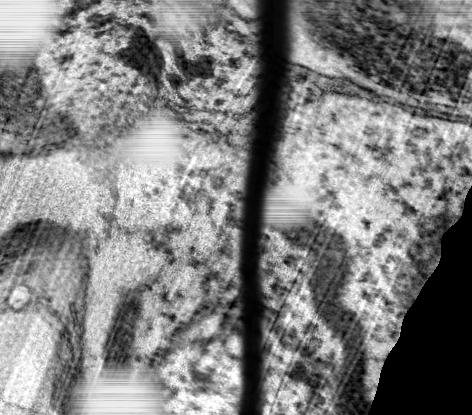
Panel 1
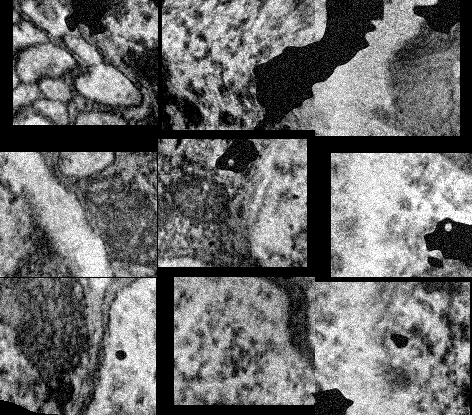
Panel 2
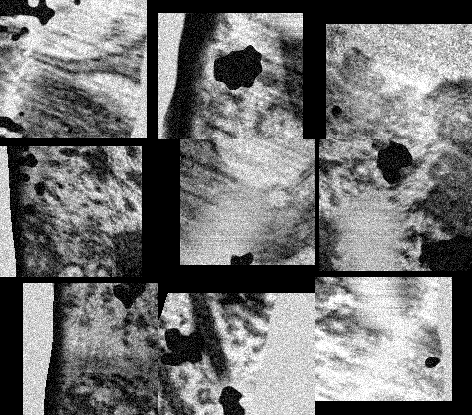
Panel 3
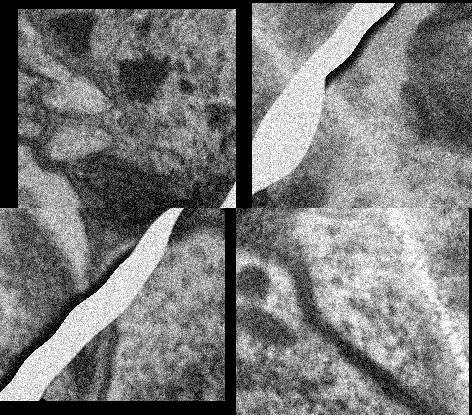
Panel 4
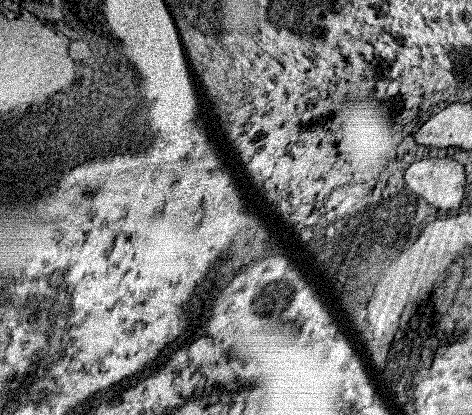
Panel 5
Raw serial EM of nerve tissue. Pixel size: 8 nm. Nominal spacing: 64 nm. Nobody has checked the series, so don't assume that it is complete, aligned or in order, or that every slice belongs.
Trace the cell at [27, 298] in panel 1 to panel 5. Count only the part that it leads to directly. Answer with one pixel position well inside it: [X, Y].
[79, 50]

